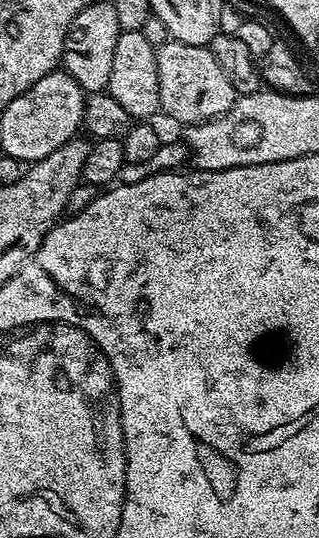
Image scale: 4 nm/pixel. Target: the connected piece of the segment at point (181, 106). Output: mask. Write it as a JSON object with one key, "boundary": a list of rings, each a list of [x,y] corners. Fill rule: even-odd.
{"boundary":[[[167,39],[166,43],[156,48],[156,74],[160,74],[160,109],[172,119],[179,120],[182,126],[202,124],[224,114],[234,105],[236,93],[232,82],[228,82],[228,74],[220,70],[220,62],[216,62],[209,47],[188,46],[179,40]]]}

